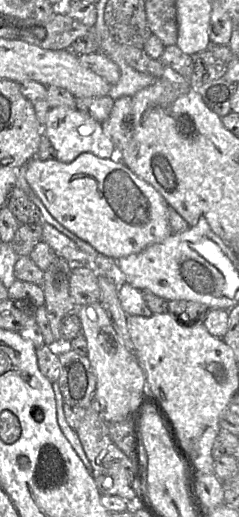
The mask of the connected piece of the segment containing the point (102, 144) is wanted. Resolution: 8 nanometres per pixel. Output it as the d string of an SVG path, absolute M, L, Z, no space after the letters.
M64 106L50 108L43 133L56 150L56 159L60 162L70 163L83 152L93 153L99 158L114 158L116 156L115 146L104 134L102 124L77 108L70 109Z

